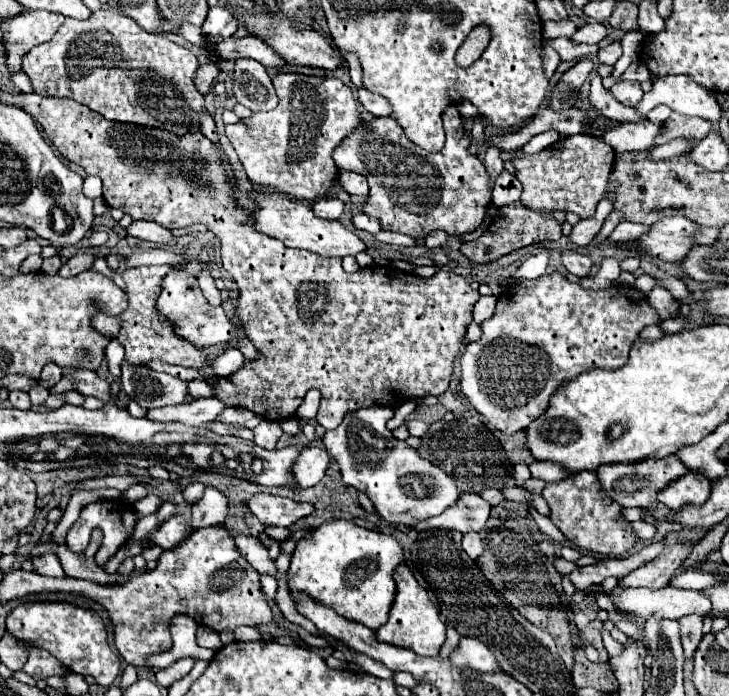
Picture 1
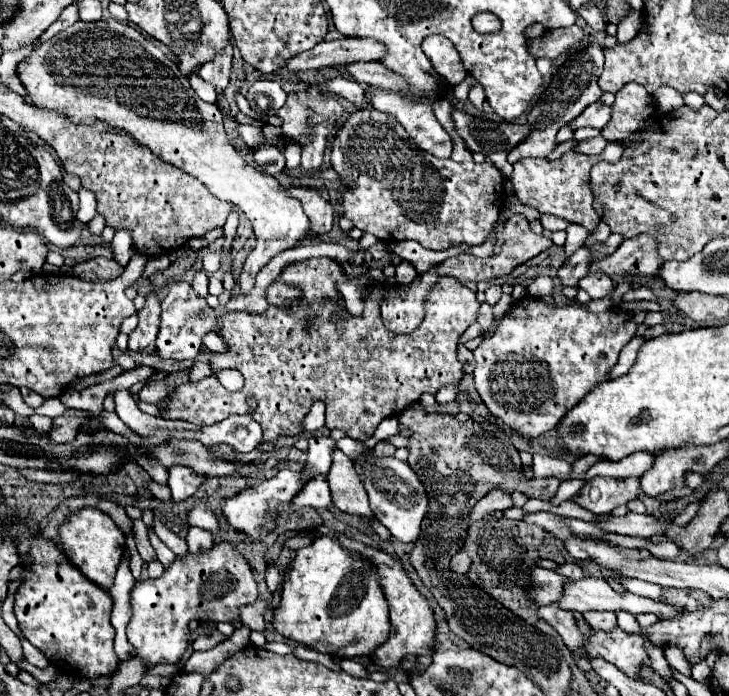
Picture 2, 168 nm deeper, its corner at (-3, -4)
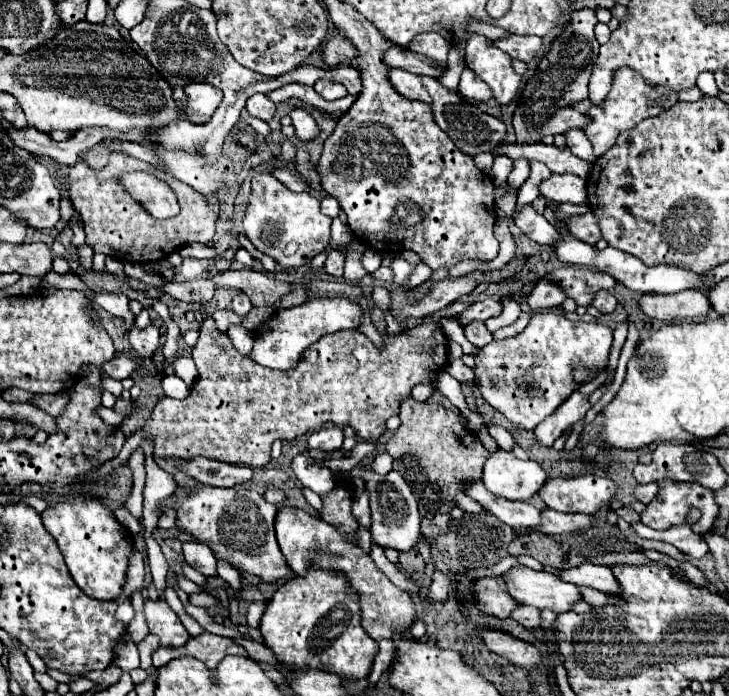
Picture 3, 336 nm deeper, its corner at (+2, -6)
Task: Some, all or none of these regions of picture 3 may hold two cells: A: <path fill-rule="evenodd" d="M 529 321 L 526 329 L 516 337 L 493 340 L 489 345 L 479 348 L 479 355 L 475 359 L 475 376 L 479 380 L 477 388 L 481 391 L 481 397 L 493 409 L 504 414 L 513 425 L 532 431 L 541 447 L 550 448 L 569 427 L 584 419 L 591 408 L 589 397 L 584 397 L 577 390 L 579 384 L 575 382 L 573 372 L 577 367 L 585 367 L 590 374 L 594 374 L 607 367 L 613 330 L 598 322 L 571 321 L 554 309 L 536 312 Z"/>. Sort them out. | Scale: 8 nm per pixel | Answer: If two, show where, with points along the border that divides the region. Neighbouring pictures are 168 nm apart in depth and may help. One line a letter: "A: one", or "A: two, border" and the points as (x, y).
A: two, border (577, 390), (574, 390), (532, 431)

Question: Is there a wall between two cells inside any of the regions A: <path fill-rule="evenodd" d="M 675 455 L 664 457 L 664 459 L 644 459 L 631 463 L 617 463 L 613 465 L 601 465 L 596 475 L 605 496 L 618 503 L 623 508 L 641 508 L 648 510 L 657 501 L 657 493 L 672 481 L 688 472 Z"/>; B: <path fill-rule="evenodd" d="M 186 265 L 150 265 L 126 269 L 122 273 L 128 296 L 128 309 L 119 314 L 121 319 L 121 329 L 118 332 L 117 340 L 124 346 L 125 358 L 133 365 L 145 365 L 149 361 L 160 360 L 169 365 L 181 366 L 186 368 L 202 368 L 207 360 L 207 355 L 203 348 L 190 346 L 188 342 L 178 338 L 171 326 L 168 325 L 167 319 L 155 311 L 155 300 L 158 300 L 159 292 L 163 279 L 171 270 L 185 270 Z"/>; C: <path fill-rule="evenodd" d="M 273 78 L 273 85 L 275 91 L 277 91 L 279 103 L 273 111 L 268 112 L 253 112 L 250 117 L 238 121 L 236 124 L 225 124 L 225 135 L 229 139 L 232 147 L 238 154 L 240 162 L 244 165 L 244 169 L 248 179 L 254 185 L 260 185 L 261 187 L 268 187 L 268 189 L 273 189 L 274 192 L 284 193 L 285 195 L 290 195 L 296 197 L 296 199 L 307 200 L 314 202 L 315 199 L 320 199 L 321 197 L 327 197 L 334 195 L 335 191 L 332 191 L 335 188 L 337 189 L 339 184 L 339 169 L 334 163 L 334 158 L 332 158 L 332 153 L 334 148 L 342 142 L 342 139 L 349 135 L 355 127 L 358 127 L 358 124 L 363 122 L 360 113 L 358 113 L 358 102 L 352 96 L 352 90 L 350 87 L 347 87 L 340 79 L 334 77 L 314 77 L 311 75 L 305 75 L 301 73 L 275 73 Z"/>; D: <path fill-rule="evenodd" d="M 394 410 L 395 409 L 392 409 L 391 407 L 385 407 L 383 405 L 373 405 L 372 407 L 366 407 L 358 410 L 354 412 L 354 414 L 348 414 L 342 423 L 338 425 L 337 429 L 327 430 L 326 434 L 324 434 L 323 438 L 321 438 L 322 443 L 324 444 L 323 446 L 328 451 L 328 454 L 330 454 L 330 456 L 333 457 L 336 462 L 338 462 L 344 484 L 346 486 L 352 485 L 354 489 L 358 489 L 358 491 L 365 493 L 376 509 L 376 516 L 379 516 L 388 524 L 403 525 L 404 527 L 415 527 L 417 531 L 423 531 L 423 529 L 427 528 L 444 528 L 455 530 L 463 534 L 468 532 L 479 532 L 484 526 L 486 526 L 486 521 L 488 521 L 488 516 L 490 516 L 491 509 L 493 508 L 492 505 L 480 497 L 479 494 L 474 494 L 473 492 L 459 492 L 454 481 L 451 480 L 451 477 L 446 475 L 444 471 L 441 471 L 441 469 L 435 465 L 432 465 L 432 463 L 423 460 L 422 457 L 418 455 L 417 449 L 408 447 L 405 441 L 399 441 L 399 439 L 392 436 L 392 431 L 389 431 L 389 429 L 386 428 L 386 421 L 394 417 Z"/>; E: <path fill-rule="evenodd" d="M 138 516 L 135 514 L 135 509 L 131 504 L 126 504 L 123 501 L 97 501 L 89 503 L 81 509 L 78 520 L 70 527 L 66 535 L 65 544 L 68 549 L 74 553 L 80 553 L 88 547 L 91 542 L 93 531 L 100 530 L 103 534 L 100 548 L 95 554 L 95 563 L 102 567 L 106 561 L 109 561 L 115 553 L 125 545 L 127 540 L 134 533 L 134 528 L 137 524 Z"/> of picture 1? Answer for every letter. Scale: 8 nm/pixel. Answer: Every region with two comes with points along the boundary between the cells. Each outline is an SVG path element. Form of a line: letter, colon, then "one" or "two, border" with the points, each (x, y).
A: one
B: one
C: one
D: two, border (461, 492), (439, 515), (421, 520), (415, 526)
E: one

